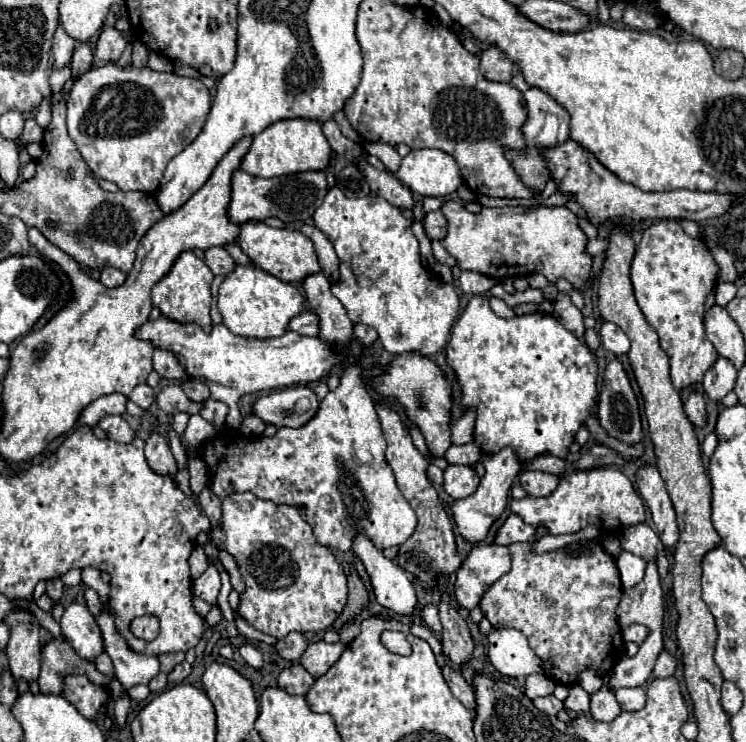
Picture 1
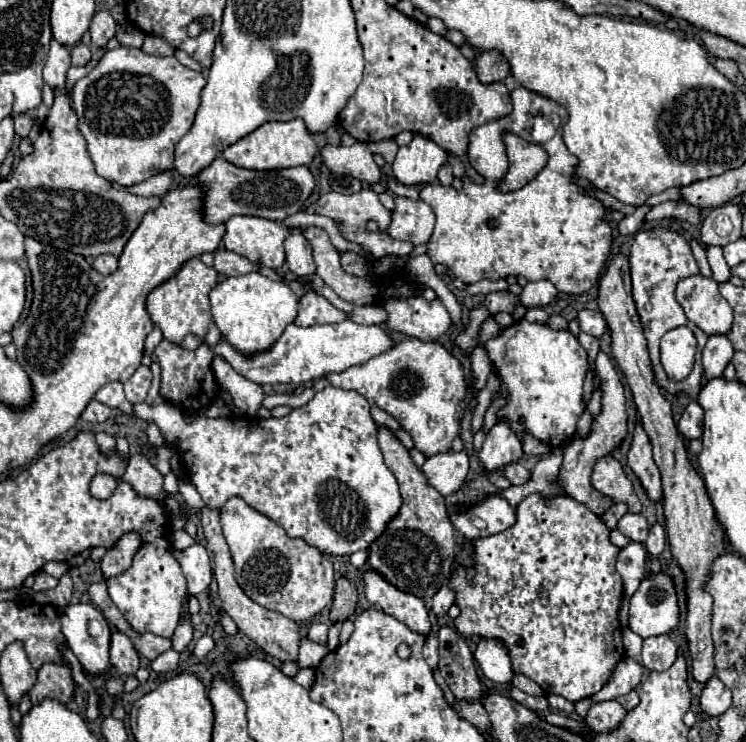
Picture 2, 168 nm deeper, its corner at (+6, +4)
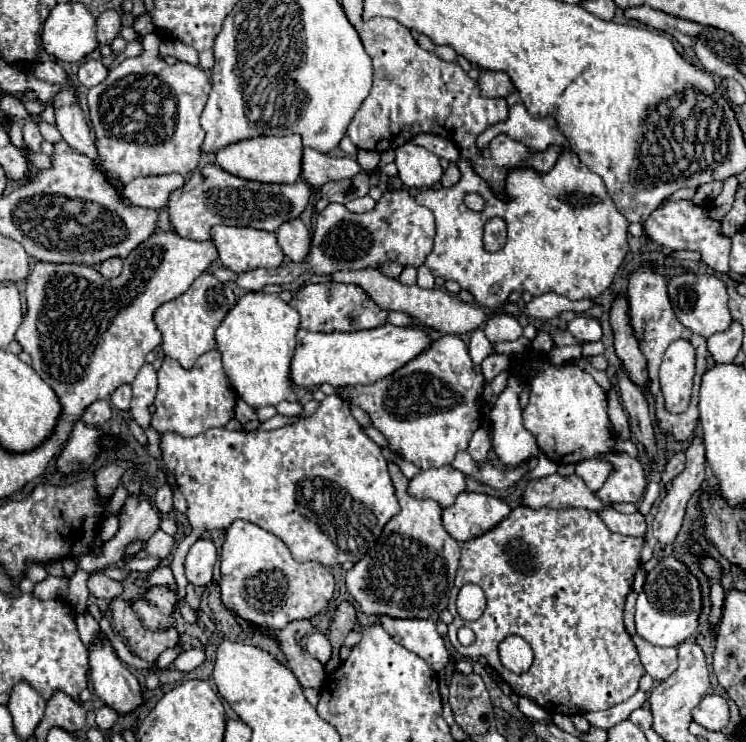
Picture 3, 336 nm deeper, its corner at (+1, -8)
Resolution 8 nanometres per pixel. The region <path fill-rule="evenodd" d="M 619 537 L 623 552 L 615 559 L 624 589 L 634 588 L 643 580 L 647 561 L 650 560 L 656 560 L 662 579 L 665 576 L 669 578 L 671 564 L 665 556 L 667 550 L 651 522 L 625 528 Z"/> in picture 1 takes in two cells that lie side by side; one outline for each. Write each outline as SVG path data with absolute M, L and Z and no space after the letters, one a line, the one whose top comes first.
M641 522L625 528L619 537L623 551L641 556L645 561L656 560L660 577L669 578L671 564L665 556L667 550L651 522Z
M623 551L615 559L624 589L634 588L636 584L643 580L647 566L647 561L644 558L631 552Z

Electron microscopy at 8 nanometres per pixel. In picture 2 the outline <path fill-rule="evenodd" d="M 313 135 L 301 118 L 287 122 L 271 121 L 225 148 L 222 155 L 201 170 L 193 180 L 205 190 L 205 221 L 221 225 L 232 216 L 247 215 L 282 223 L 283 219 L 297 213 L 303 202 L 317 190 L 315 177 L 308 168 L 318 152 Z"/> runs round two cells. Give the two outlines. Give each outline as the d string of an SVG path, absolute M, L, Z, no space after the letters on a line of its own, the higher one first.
M294 118L287 122L271 121L259 126L257 130L247 134L222 152L222 158L227 162L248 170L268 171L308 166L313 162L318 146L313 140L305 122L301 118Z
M220 155L213 160L210 166L201 170L193 181L205 190L205 221L212 225L224 224L236 215L258 216L282 223L283 219L297 213L303 202L317 190L315 177L309 170L308 166L268 171L248 170L227 162Z

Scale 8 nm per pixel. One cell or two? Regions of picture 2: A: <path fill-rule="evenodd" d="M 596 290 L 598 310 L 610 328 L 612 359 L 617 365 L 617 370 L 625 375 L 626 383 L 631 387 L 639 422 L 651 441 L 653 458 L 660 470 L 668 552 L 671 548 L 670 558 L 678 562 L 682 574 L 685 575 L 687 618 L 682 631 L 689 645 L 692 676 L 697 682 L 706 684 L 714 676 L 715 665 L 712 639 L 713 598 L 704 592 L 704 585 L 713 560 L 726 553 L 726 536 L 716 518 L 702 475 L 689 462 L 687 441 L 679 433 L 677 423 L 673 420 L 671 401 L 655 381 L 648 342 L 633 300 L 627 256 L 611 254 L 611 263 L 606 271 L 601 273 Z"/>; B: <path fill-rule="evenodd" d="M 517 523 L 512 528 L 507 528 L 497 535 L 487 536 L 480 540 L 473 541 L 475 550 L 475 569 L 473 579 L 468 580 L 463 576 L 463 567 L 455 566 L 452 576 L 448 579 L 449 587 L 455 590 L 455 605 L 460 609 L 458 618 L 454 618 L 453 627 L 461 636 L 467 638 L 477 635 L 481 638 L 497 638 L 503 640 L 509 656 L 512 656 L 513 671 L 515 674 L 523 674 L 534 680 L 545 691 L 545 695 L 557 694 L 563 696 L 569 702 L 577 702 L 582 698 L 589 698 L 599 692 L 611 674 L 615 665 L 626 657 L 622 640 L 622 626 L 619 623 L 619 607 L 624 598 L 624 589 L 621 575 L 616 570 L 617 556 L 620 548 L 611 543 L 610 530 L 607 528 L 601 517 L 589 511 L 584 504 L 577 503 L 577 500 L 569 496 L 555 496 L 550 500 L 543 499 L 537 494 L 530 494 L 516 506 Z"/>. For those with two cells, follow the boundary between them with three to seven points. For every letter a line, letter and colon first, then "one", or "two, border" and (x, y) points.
A: one
B: one

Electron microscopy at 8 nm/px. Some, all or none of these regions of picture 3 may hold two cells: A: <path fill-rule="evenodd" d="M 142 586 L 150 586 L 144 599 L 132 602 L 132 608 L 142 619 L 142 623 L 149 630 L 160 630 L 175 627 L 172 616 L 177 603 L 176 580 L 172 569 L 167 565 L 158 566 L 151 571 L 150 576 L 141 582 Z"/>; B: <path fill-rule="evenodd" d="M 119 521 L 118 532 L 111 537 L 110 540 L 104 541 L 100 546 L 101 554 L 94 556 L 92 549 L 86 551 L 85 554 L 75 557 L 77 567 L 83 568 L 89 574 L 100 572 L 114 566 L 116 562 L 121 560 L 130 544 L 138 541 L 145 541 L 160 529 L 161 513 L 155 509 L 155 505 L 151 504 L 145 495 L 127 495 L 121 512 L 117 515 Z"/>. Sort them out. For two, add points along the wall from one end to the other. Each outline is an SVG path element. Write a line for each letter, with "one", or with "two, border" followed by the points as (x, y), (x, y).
A: two, border (150, 586), (165, 586), (176, 593)
B: one

